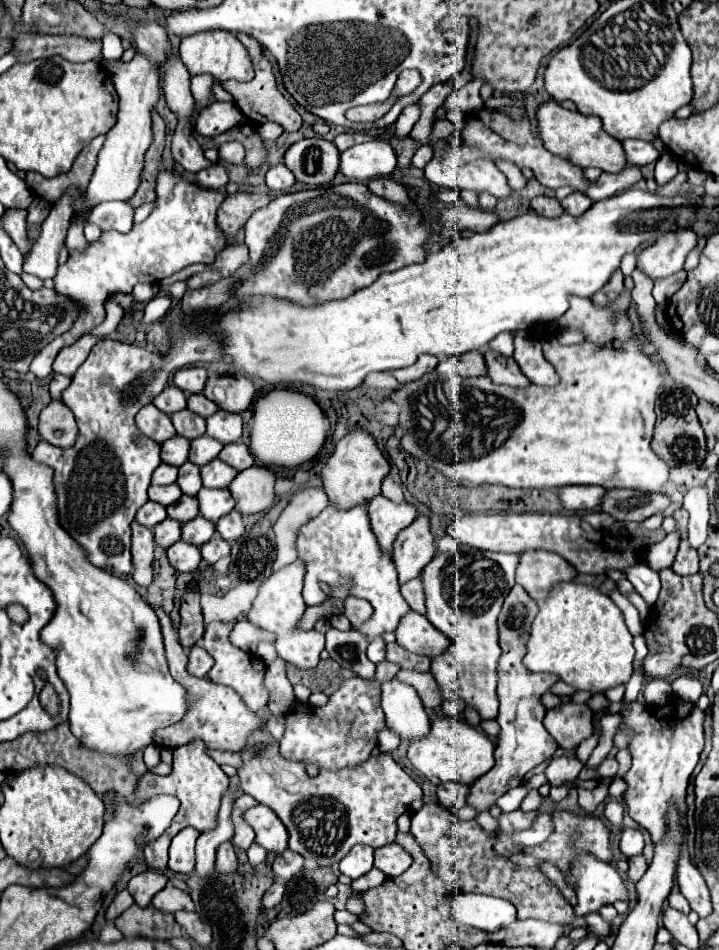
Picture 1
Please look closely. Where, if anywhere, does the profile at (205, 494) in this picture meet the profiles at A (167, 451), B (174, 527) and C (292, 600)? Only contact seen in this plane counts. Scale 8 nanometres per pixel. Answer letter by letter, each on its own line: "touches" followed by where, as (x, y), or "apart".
A: apart
B: apart
C: apart

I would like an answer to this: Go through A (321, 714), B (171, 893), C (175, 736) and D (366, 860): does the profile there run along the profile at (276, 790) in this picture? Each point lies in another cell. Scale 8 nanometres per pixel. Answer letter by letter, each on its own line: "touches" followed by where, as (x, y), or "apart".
A: touches (344, 767)
B: apart
C: touches (251, 735)
D: touches (353, 846)

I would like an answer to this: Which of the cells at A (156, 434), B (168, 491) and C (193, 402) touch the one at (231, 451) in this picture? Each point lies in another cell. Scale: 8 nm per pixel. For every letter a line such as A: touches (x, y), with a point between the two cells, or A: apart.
A: apart
B: apart
C: apart

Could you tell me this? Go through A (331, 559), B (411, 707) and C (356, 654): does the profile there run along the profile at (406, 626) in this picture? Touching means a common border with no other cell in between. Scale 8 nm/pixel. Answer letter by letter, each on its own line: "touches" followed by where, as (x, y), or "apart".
A: touches (400, 619)
B: apart
C: apart

